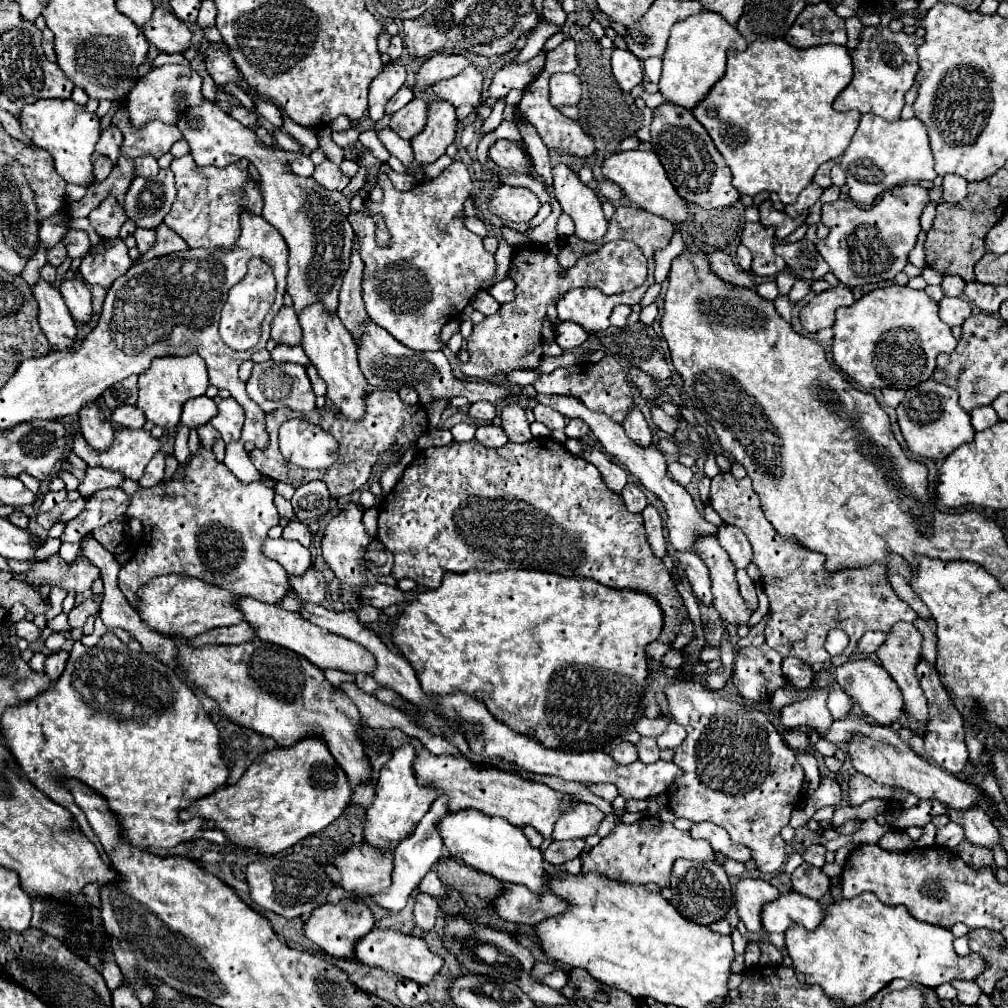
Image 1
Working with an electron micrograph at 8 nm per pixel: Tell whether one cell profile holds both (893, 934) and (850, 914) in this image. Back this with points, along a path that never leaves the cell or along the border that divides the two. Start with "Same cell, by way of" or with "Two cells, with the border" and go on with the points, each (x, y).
Same cell, by way of (872, 923)

